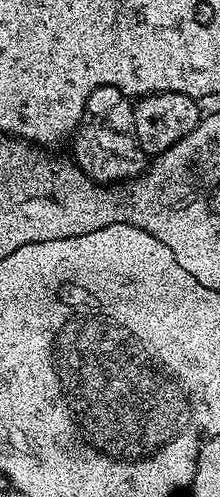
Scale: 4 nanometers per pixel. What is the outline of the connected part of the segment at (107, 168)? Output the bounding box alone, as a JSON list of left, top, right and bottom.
[71,102,146,184]

